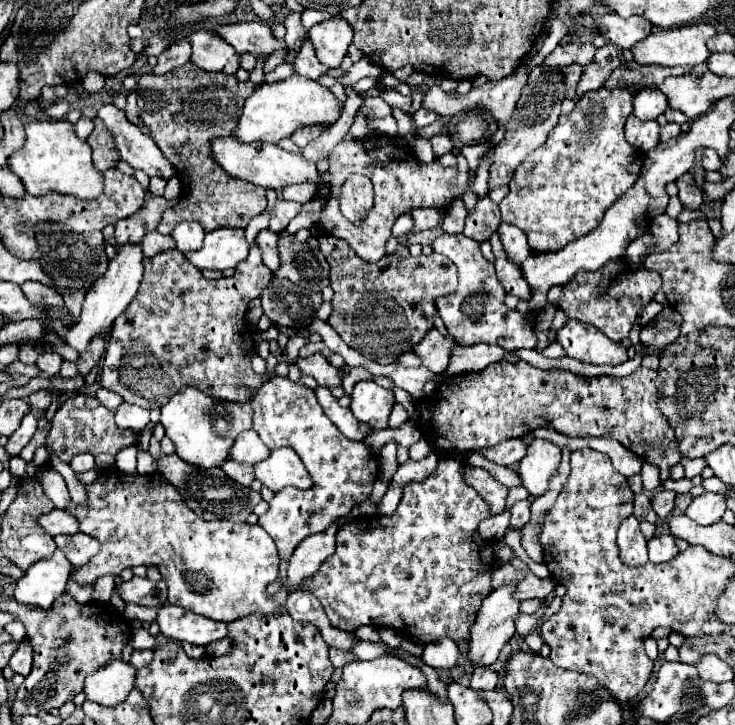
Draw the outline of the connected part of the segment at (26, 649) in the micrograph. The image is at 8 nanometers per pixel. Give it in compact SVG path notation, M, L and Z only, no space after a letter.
M26 640L20 642L16 654L10 658L10 668L16 674L22 674L22 676L30 674L30 668L32 668L32 646L28 646Z

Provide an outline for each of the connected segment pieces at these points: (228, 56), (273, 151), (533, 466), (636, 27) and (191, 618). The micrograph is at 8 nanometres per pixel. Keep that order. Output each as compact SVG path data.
M186 26L180 28L184 38L192 44L192 54L190 54L190 62L196 64L202 70L212 70L212 72L224 72L224 74L234 74L240 66L240 54L236 54L236 50L232 50L232 46L222 40L220 36L216 36L210 30L188 30Z
M226 136L226 138L212 138L210 140L210 154L214 158L214 162L232 178L238 180L246 180L250 184L262 186L262 188L272 188L272 190L282 190L284 186L296 184L296 182L316 182L318 178L318 170L316 164L310 160L304 160L302 154L290 154L284 148L276 146L276 144L240 144L236 142L236 138Z
M536 438L526 456L518 464L518 474L522 478L522 486L530 492L530 496L544 496L548 490L550 478L556 474L560 466L560 448L548 440Z
M610 12L598 18L598 32L604 40L616 44L618 48L632 48L636 42L652 32L652 24L642 16L622 18Z
M174 604L160 606L156 622L160 626L162 636L178 642L190 642L194 646L206 646L226 636L224 622L212 622L210 618L200 618L198 614L192 614L182 606Z

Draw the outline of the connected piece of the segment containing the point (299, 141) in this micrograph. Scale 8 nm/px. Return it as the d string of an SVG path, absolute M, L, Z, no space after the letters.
M315 125L313 128L312 126L301 128L292 134L291 140L297 145L305 147L310 141L318 138L324 130L325 128L322 125Z

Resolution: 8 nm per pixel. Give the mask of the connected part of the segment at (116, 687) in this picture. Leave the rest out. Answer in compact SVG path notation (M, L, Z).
M112 660L108 666L102 666L96 674L90 674L84 680L84 694L88 700L94 700L102 706L116 706L124 702L124 698L134 688L136 670L122 662Z

